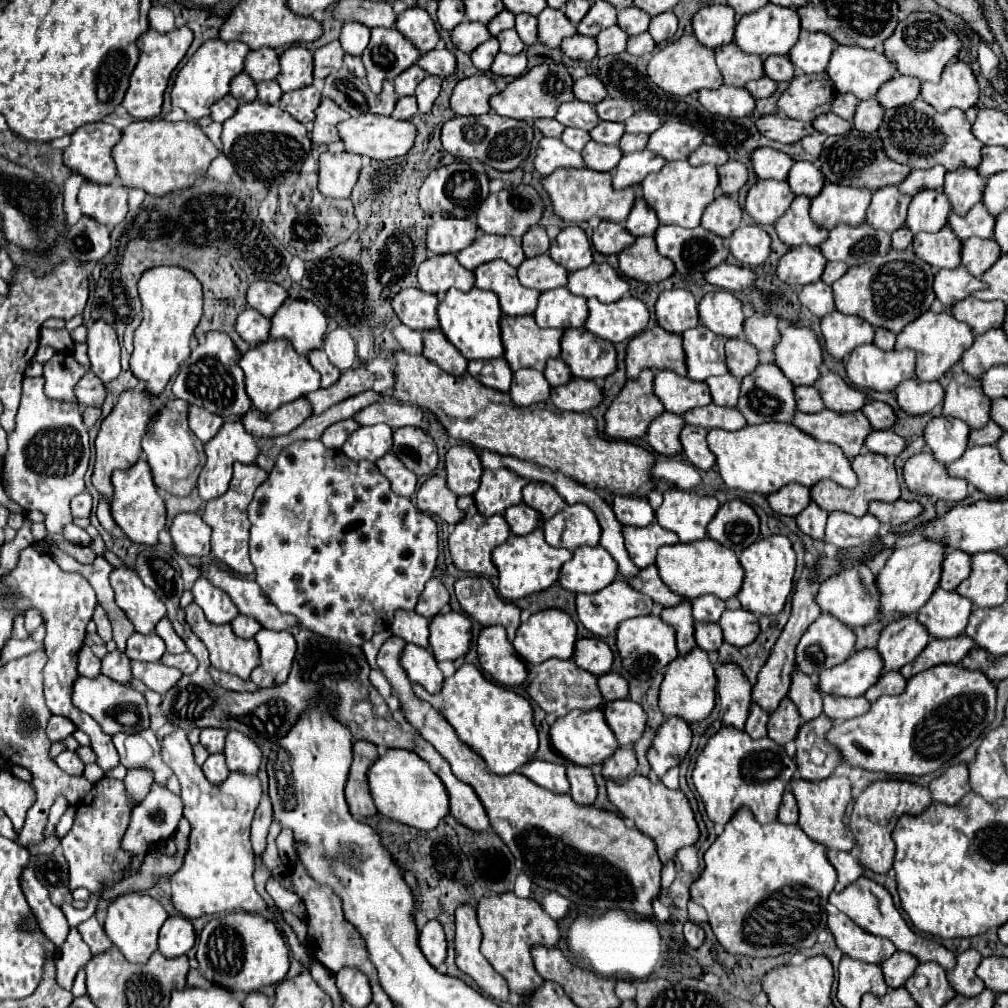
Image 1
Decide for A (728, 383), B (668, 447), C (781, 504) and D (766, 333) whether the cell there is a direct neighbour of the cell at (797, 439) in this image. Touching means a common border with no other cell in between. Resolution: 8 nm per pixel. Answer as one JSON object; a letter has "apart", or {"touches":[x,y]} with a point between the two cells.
{"A":"apart","B":"apart","C":{"touches":[787,485]},"D":"apart"}

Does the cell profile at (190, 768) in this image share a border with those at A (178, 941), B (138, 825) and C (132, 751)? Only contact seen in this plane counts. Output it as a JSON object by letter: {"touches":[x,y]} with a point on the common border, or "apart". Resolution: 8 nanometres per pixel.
{"A":{"touches":[184,916]},"B":{"touches":[182,804]},"C":{"touches":[164,760]}}

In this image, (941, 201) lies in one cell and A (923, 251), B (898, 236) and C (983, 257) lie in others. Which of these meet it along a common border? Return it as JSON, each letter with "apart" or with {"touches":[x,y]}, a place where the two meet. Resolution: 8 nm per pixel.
{"A":{"touches":[930,232]},"B":{"touches":[909,229]},"C":"apart"}

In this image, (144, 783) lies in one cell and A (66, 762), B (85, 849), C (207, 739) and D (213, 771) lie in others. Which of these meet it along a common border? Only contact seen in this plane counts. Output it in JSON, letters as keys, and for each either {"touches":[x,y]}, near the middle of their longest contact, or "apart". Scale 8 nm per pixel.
{"A":"apart","B":{"touches":[128,792]},"C":"apart","D":"apart"}

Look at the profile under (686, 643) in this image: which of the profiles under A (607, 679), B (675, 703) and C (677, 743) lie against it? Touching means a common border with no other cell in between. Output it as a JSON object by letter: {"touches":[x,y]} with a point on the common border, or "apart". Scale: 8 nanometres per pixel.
{"A":"apart","B":{"touches":[687,652]},"C":"apart"}

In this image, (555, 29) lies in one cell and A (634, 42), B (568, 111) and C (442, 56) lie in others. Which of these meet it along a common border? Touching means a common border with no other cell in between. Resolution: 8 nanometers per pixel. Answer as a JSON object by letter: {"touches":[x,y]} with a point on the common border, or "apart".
{"A":"apart","B":"apart","C":"apart"}

